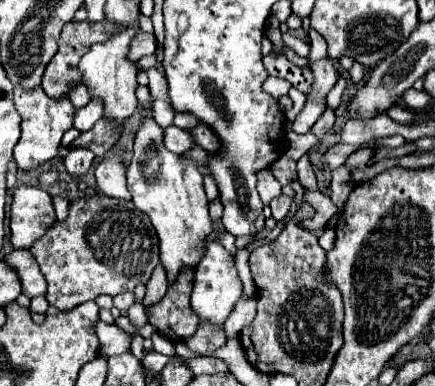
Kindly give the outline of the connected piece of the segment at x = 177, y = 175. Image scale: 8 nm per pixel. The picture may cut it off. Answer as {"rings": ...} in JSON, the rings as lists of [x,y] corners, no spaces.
{"rings":[[[138,87],[138,101],[144,115],[134,139],[134,157],[128,167],[128,189],[132,193],[134,205],[144,211],[154,225],[160,237],[160,259],[168,271],[170,281],[174,281],[182,265],[194,267],[204,255],[206,237],[212,231],[212,221],[208,217],[208,199],[204,193],[198,161],[172,153],[164,147],[164,127],[154,121],[150,99],[150,89]]]}

